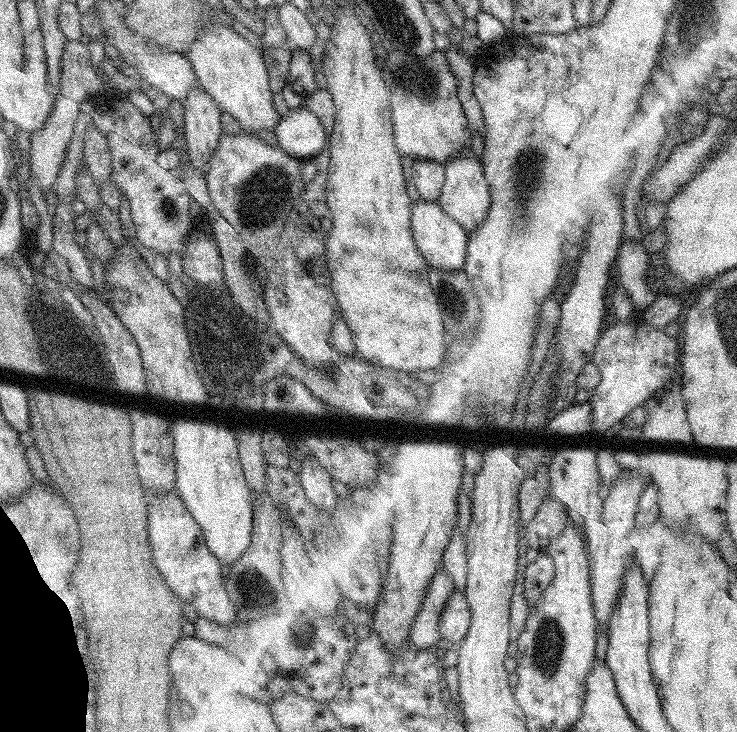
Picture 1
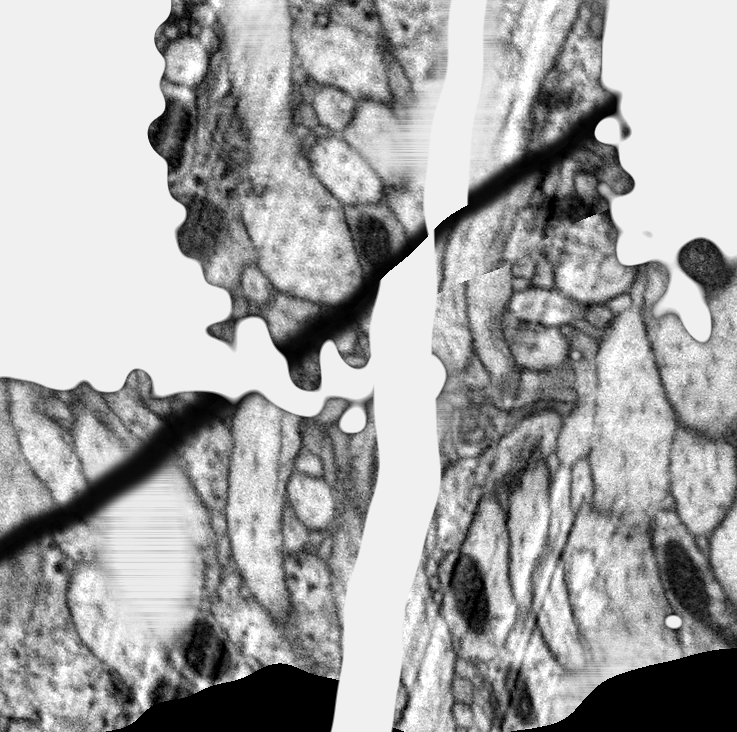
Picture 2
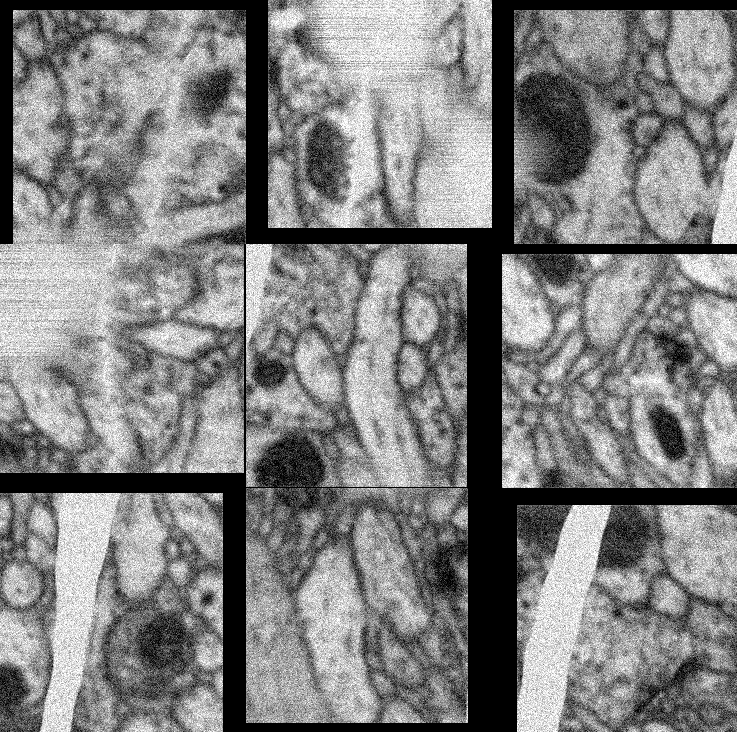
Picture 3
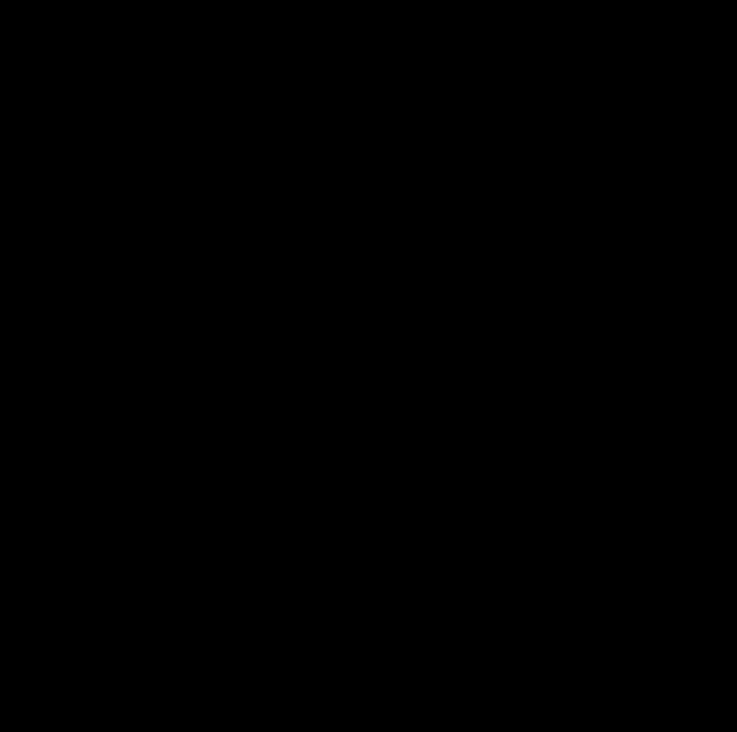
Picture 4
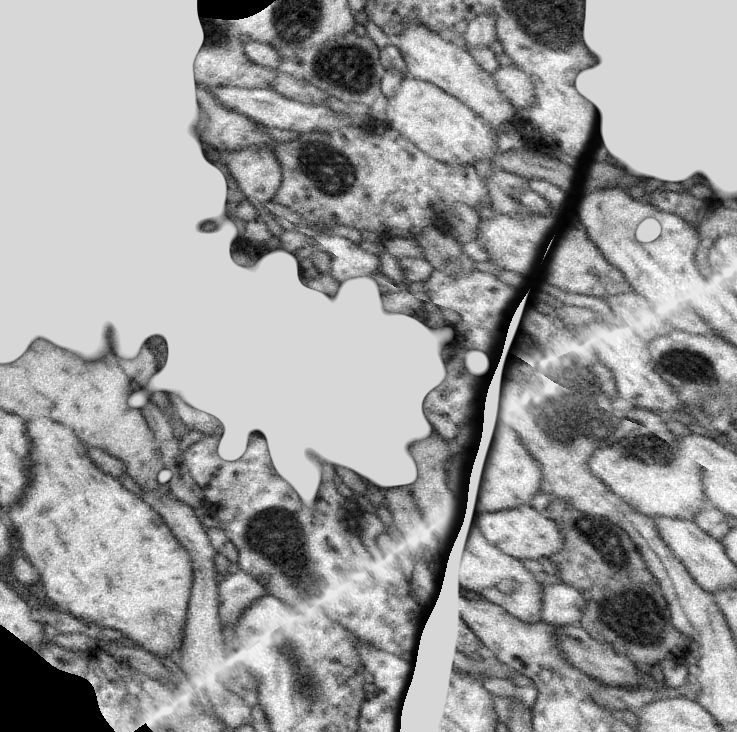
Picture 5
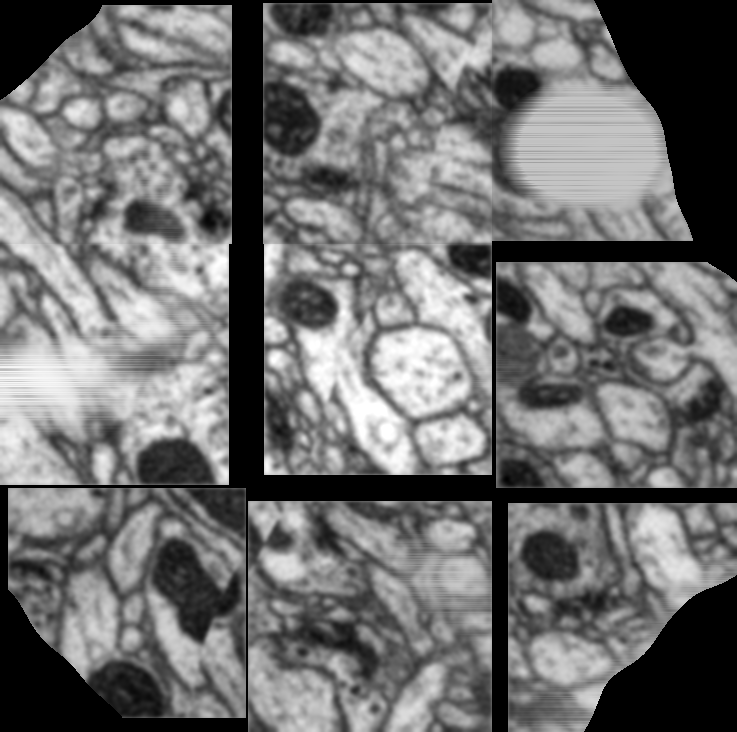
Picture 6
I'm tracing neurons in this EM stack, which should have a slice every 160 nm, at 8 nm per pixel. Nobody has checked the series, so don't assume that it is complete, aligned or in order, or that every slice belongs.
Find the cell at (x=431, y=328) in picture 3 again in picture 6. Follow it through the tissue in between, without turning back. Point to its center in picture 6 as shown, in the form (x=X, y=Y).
(x=340, y=225)

